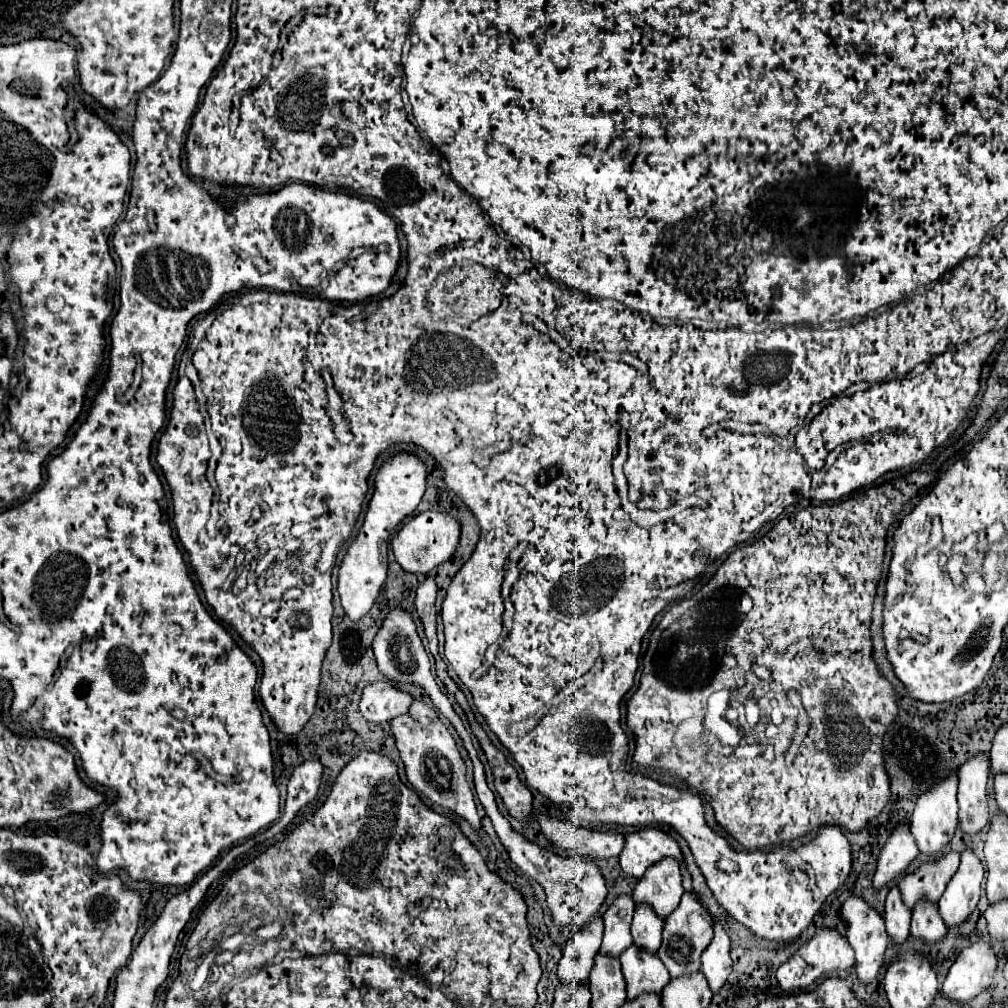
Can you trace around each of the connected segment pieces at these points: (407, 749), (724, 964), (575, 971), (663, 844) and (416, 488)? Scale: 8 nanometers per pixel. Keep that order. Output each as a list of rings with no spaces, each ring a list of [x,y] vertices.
[[[414,700],[410,706],[410,712],[394,718],[390,722],[392,734],[396,738],[396,748],[400,752],[400,758],[406,766],[406,778],[408,782],[428,800],[450,808],[464,820],[472,824],[474,830],[480,828],[480,818],[476,814],[476,802],[474,794],[466,780],[466,764],[458,752],[458,746],[446,728],[446,724],[438,718],[436,710],[422,700]]]
[[[712,916],[714,922],[714,936],[708,948],[702,952],[702,974],[706,974],[712,992],[718,992],[726,978],[732,972],[732,960],[730,960],[730,936],[726,934],[724,926],[716,916]]]
[[[594,916],[588,926],[572,934],[572,938],[562,948],[562,958],[558,962],[558,978],[564,982],[586,982],[590,966],[594,964],[594,954],[598,954],[602,944],[604,922],[602,916]]]
[[[648,826],[624,834],[624,848],[618,856],[618,862],[626,874],[634,878],[642,878],[648,866],[652,866],[656,860],[662,860],[666,856],[678,858],[680,862],[684,860],[678,842],[668,832],[656,826]]]
[[[412,452],[392,454],[390,458],[384,460],[380,470],[376,472],[374,494],[368,502],[364,524],[358,536],[354,538],[354,542],[348,546],[348,552],[344,554],[338,570],[338,592],[344,610],[352,620],[360,620],[364,614],[368,614],[372,604],[376,602],[388,572],[386,550],[388,550],[390,532],[420,504],[426,488],[426,474],[428,474],[426,464]]]

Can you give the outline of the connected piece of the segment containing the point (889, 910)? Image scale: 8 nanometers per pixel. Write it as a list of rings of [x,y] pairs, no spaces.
[[[892,886],[886,896],[886,908],[884,908],[884,920],[886,920],[886,932],[892,940],[892,944],[902,944],[908,938],[910,932],[910,908],[902,900],[902,892],[898,886]]]

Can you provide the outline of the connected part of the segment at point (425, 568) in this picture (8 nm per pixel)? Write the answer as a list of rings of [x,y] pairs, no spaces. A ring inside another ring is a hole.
[[[426,510],[416,514],[414,518],[410,518],[408,522],[404,522],[404,526],[398,530],[398,534],[392,540],[392,550],[396,556],[396,562],[408,570],[408,572],[420,572],[420,574],[428,574],[434,566],[446,562],[456,546],[460,542],[460,524],[454,516],[446,514],[446,512],[438,512],[438,510]]]

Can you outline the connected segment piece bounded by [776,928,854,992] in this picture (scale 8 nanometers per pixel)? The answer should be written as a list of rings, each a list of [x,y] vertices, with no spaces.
[[[818,928],[818,932],[814,934],[812,940],[808,940],[800,950],[796,950],[792,954],[792,958],[788,958],[776,972],[776,978],[782,986],[782,990],[786,992],[796,992],[796,990],[804,990],[810,988],[812,982],[816,982],[820,976],[826,976],[830,972],[840,972],[846,970],[854,964],[854,950],[850,948],[850,944],[846,942],[846,938],[832,930],[832,928]]]

